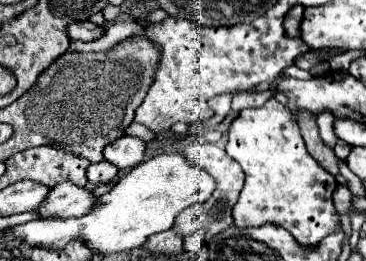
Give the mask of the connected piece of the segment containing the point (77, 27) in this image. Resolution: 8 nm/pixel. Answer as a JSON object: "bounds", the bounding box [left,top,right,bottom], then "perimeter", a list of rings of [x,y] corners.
{"bounds":[68,21,104,41],"perimeter":[[[78,21],[68,25],[68,37],[70,39],[80,39],[80,41],[94,41],[104,35],[104,27],[94,25],[92,21]]]}

